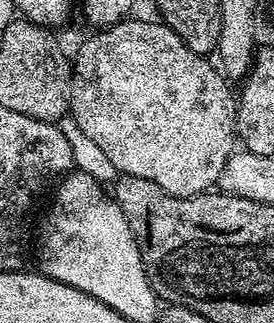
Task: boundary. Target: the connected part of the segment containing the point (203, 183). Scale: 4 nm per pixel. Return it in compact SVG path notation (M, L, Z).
M153 20L154 22L130 21L115 22L113 26L99 29L79 48L78 55L73 55L69 113L80 130L88 136L88 140L95 142L104 151L104 156L108 156L108 160L112 160L115 171L119 175L140 176L140 180L152 180L152 184L160 184L160 188L164 188L164 192L168 192L172 196L195 198L197 194L207 193L217 183L224 170L224 164L230 159L230 155L235 153L238 120L235 91L233 89L230 91L231 83L209 57L192 52L192 48L188 48L184 44L184 40L180 40L180 36L176 32L172 32L172 28L168 28L165 22L161 20Z

